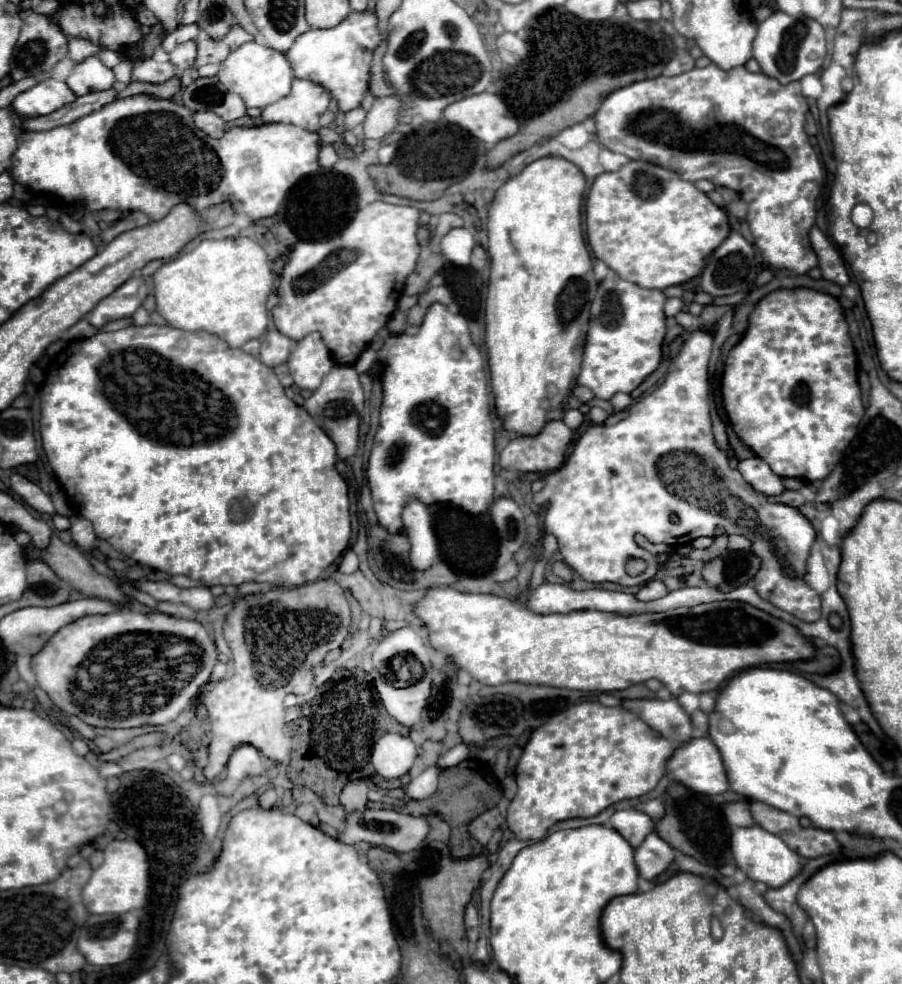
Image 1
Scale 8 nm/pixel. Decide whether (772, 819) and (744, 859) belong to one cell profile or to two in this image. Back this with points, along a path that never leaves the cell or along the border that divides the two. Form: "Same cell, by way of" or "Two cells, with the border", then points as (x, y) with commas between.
Two cells, with the border (756, 825), (772, 832), (775, 836), (780, 836), (781, 840), (784, 840), (787, 846), (802, 857), (803, 860)

